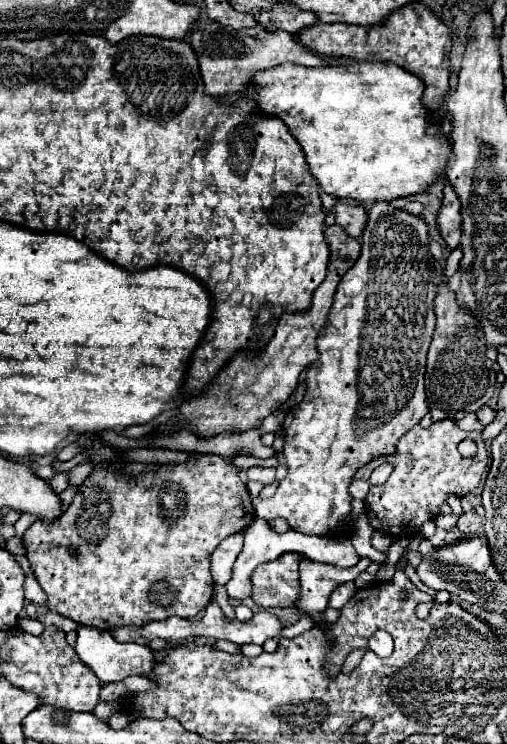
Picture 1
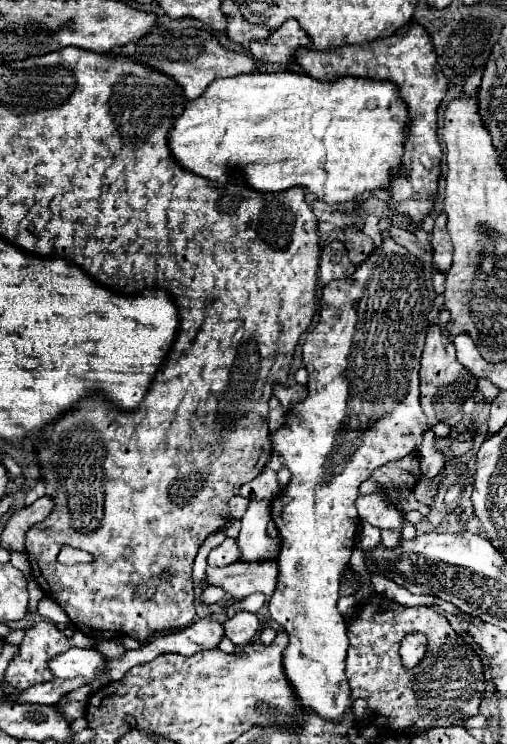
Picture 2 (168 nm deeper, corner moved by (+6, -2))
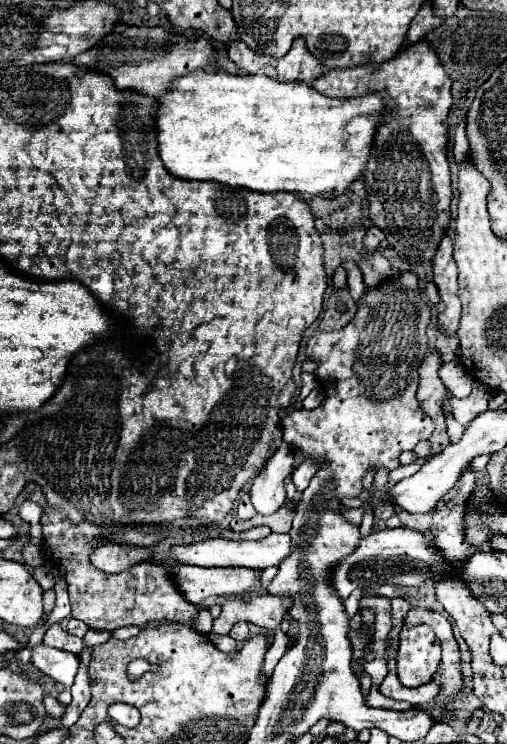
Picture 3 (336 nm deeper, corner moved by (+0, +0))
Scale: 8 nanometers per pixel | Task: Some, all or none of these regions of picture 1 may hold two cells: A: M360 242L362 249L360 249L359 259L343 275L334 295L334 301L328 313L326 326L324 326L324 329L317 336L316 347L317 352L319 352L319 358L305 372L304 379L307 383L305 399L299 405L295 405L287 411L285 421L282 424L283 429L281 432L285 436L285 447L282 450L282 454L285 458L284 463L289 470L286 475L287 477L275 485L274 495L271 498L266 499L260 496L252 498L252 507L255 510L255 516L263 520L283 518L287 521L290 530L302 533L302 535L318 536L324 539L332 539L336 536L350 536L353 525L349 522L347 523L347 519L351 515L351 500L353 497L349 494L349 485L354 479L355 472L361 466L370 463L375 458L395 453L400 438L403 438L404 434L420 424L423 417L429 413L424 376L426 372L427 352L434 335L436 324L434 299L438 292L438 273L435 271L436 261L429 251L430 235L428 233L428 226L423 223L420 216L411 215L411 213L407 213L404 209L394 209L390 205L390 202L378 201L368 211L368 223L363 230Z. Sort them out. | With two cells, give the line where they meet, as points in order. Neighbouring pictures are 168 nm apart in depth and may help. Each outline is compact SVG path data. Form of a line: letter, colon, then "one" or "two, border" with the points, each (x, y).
A: one

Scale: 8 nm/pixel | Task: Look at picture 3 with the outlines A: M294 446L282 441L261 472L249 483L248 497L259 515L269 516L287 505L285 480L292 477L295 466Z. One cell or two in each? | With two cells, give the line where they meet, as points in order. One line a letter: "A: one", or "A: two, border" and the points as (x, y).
A: one

